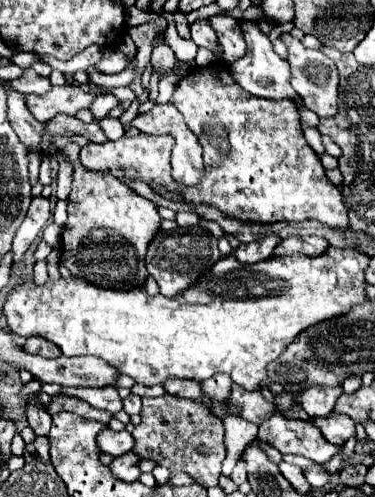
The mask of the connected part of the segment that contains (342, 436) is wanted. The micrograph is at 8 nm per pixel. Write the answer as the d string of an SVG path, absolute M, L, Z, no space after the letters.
M331 412L329 416L317 416L315 426L321 430L327 442L337 446L341 446L347 438L355 434L355 422L351 418L345 418L345 414L337 412Z

